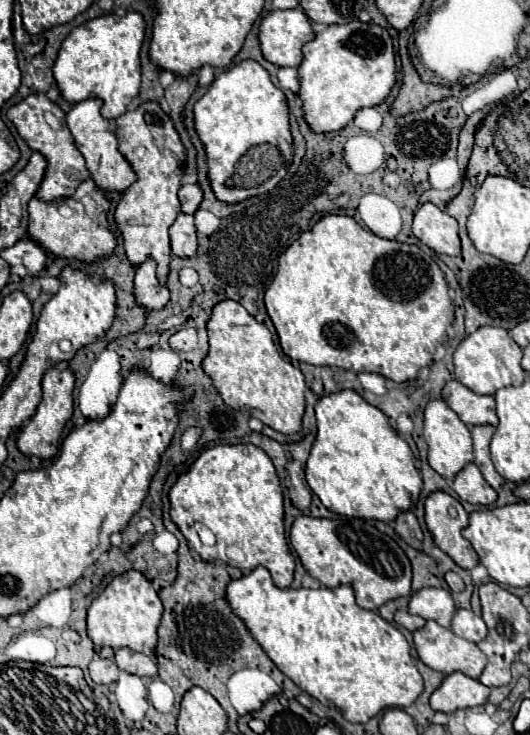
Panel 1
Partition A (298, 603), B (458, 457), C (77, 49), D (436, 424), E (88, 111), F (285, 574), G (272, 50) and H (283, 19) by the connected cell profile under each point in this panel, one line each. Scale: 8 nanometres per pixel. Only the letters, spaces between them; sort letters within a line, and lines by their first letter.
A
B D
C
E
F
G H

